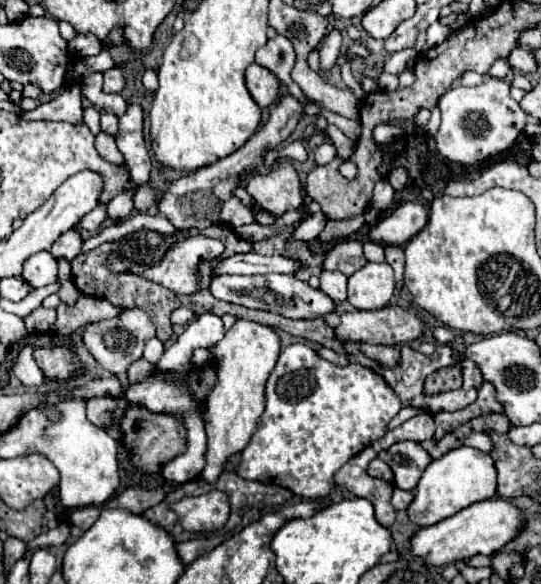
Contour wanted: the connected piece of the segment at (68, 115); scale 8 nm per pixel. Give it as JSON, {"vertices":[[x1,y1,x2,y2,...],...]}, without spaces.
{"vertices":[[70,87,58,93,52,101,42,103,34,111,22,113,22,119,48,119,48,121,68,121,82,123,80,87]]}

